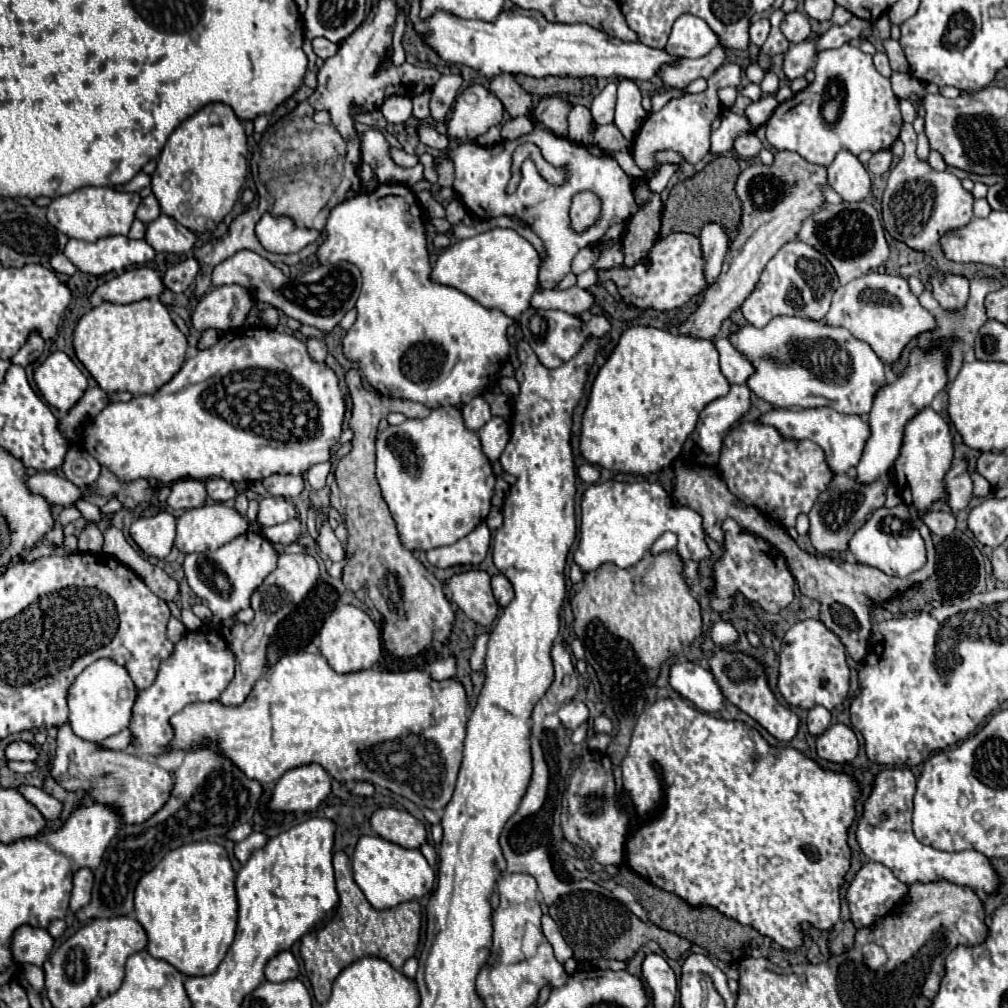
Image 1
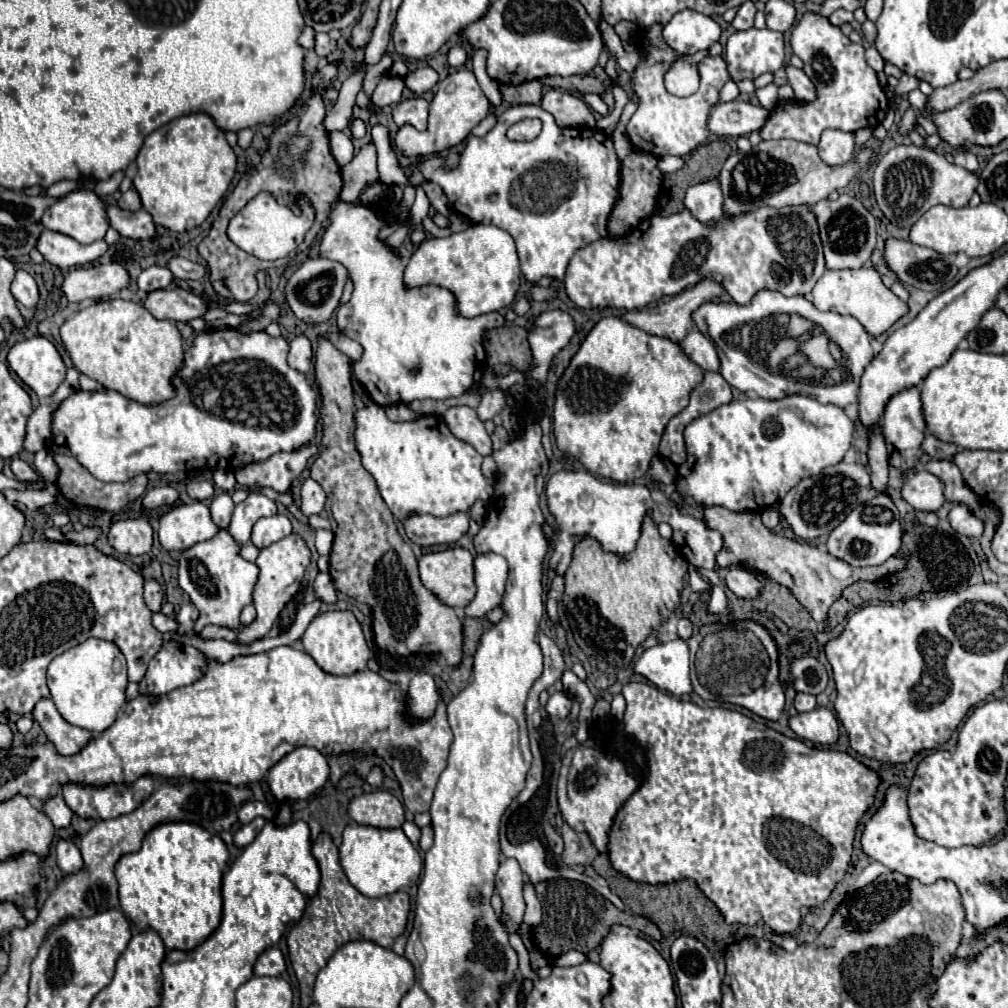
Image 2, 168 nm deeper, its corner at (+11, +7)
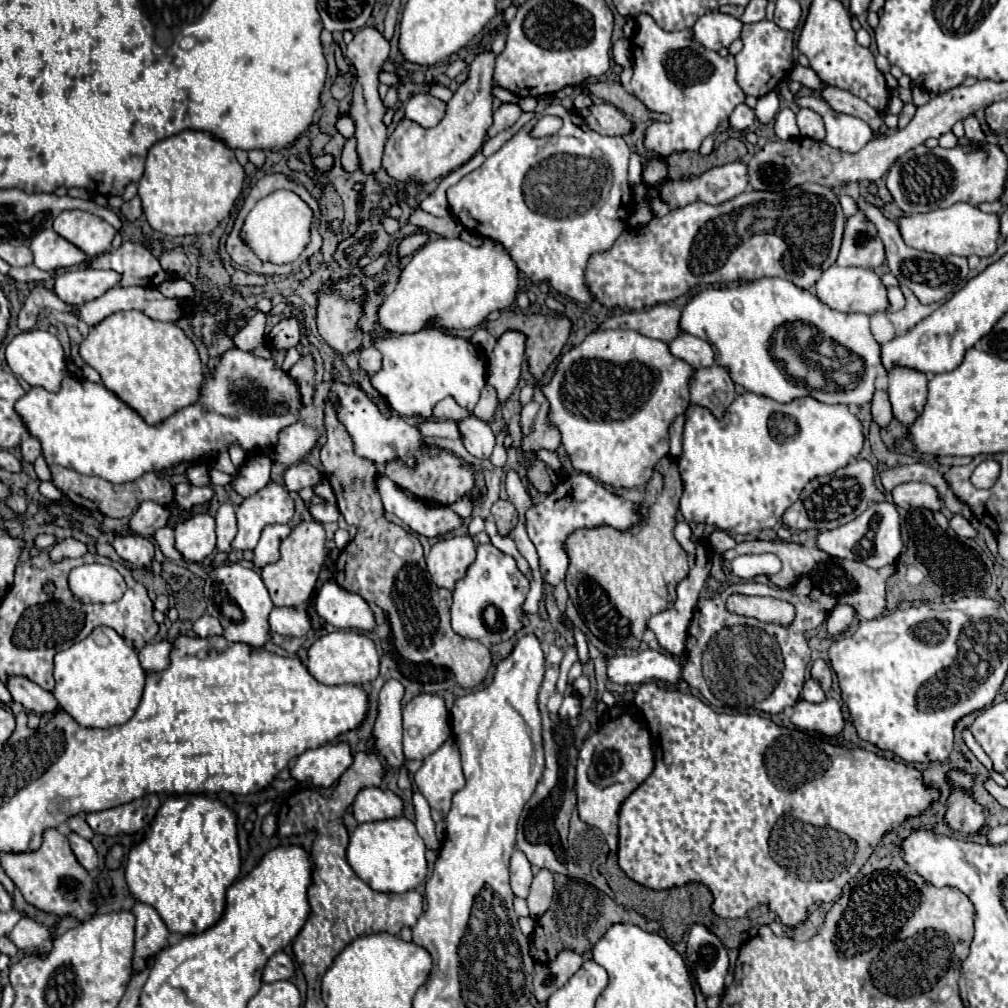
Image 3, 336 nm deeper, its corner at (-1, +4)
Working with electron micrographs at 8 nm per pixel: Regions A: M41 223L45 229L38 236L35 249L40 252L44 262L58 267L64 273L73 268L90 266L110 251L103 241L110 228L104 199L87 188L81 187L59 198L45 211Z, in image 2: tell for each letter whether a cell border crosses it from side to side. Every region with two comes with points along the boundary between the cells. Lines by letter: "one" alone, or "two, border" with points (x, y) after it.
A: two, border (45, 228), (67, 234), (83, 244), (94, 240), (102, 240)

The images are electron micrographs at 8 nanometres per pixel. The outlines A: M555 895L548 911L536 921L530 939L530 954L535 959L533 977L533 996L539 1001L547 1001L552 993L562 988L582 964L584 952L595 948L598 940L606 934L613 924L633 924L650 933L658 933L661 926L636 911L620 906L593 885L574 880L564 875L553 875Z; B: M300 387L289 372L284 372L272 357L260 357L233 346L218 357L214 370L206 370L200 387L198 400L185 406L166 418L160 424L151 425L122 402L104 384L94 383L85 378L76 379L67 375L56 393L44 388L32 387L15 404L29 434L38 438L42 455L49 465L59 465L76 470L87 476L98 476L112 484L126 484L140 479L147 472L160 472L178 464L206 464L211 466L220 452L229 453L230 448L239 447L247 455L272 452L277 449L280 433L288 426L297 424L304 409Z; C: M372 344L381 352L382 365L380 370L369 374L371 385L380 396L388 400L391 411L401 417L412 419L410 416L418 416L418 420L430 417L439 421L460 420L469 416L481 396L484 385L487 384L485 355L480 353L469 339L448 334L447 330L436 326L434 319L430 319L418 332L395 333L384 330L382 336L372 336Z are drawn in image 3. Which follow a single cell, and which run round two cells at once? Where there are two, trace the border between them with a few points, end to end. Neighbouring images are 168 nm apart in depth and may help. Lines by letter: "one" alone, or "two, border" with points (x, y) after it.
A: two, border (581, 955), (571, 950), (563, 949), (551, 961), (536, 962)
B: one
C: two, border (470, 411), (450, 396), (447, 396), (432, 409), (433, 416)

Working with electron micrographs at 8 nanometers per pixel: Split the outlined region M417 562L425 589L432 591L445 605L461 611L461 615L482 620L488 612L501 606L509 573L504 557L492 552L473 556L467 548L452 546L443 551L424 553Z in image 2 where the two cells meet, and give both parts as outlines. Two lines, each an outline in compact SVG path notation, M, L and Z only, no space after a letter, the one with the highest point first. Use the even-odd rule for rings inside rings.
M452 546L443 551L424 553L418 560L419 574L425 589L428 589L443 601L445 605L462 611L476 594L474 585L474 556L464 547Z
M477 553L474 556L474 585L476 594L462 608L461 615L485 619L486 614L501 606L505 594L509 567L504 557L496 553Z

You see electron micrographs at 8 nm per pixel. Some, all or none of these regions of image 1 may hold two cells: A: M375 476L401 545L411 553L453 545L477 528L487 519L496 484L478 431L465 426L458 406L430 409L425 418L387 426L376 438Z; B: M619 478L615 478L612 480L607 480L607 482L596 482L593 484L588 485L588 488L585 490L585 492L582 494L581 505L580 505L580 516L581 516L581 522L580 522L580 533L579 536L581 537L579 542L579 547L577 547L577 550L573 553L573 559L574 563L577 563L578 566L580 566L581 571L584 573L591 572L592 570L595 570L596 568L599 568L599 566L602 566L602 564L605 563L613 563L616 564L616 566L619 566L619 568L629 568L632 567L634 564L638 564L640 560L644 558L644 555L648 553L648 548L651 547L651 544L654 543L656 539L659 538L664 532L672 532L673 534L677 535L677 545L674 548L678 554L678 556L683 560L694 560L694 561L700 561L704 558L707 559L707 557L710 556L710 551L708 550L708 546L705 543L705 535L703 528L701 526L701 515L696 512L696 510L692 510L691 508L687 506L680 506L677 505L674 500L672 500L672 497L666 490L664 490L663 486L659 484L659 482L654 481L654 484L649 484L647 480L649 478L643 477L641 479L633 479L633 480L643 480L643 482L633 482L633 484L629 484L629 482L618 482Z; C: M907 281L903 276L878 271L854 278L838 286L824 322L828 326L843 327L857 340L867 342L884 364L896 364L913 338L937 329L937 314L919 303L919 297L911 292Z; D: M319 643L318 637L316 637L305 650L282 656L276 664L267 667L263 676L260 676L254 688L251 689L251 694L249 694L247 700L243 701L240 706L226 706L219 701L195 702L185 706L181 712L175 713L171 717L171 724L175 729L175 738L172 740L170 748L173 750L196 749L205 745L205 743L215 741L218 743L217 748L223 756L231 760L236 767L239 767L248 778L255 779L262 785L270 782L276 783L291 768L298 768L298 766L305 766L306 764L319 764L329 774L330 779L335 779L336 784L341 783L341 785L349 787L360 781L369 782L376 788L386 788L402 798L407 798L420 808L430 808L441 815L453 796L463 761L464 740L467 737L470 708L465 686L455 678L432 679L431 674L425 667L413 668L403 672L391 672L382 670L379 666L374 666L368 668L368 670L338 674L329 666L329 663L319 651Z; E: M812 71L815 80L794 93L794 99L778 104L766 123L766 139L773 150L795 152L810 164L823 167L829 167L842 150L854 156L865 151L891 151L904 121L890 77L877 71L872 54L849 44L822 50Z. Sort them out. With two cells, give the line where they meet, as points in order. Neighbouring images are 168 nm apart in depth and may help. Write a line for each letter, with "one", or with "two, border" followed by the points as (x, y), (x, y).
A: one
B: one
C: one
D: one
E: one

